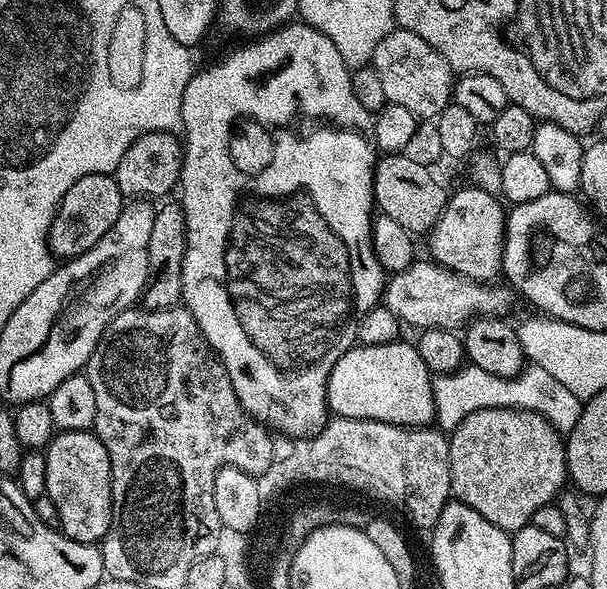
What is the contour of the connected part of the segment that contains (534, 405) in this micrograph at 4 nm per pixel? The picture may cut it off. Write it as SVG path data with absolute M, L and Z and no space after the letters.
M472 364L462 365L453 374L439 374L433 378L435 396L435 422L442 431L451 432L471 412L483 408L507 408L508 410L529 410L543 416L558 432L568 432L575 428L581 415L582 399L576 398L568 388L563 388L555 376L543 372L543 368L529 364L514 378L491 376L483 368Z

